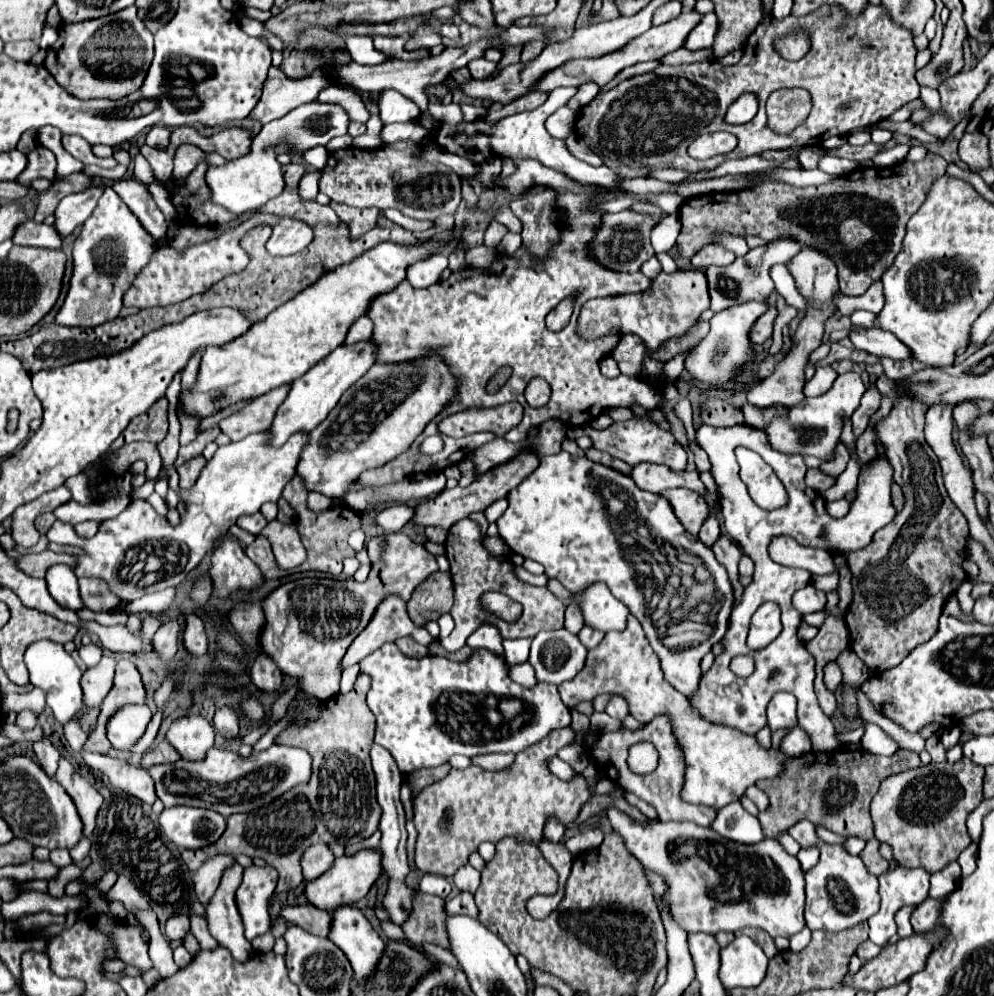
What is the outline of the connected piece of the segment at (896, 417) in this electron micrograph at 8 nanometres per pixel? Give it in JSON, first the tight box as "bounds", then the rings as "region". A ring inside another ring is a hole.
{"bounds":[845,392,967,672],"region":[[[897,392],[891,414],[879,422],[879,440],[887,446],[893,480],[905,494],[905,506],[879,532],[869,546],[847,554],[851,570],[853,602],[845,614],[849,648],[871,672],[897,666],[915,646],[937,632],[937,622],[949,594],[967,580],[963,570],[967,518],[951,502],[937,456],[923,436],[925,404]]]}

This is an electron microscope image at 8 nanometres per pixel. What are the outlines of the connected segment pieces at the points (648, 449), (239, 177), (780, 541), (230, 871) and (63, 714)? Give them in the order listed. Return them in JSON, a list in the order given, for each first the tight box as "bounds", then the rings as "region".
[{"bounds":[567,420,687,470],"region":[[[627,420],[627,422],[615,422],[607,430],[593,430],[589,424],[583,428],[569,428],[567,438],[577,438],[581,434],[587,434],[593,440],[593,446],[601,452],[611,454],[613,458],[619,458],[627,462],[629,466],[637,466],[641,462],[651,462],[651,464],[665,464],[669,468],[685,470],[687,466],[687,452],[685,448],[673,438],[669,430],[663,430],[657,424],[651,424],[647,420]]]},{"bounds":[207,102,349,214],"region":[[[309,102],[301,104],[301,108],[295,108],[287,116],[273,120],[263,126],[263,130],[255,136],[251,152],[239,160],[231,160],[225,166],[209,166],[207,170],[207,184],[213,190],[213,202],[225,206],[227,210],[235,214],[243,214],[249,210],[259,210],[265,206],[271,198],[283,192],[283,174],[281,164],[275,160],[281,152],[291,150],[307,150],[313,146],[325,146],[331,138],[347,134],[349,126],[349,114],[339,104],[321,104],[321,102]]]},{"bounds":[769,536,837,574],"region":[[[777,536],[769,544],[769,556],[773,562],[781,566],[805,568],[811,574],[833,574],[837,572],[833,558],[827,550],[801,546],[797,540],[789,536]]]},{"bounds":[207,864,253,962],"region":[[[233,864],[225,870],[217,892],[207,904],[207,922],[211,936],[219,942],[219,946],[227,948],[235,960],[245,962],[251,958],[253,948],[251,942],[247,942],[243,936],[243,922],[235,902],[235,892],[241,884],[241,874],[243,868],[239,864]]]},{"bounds":[25,640,99,732],"region":[[[49,640],[35,642],[25,652],[25,664],[27,664],[27,670],[31,674],[31,684],[37,686],[37,688],[41,688],[41,690],[45,690],[45,694],[47,694],[47,706],[53,710],[57,722],[67,724],[73,718],[77,718],[79,726],[85,728],[85,732],[93,732],[93,728],[97,724],[99,710],[89,712],[85,708],[85,704],[83,704],[83,692],[81,692],[81,686],[79,686],[81,670],[77,668],[75,660],[63,650],[63,646],[55,644],[55,642],[49,642]]]}]

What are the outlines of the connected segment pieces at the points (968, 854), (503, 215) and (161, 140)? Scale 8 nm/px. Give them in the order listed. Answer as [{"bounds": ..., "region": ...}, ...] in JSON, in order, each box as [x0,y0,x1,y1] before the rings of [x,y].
[{"bounds":[957,844,977,876],"region":[[[969,844],[961,856],[957,858],[959,866],[963,868],[963,876],[969,876],[977,868],[977,844]]]},{"bounds":[495,205,522,234],"region":[[[509,205],[502,206],[495,216],[495,220],[504,224],[508,231],[520,234],[522,232],[521,221],[513,214]]]},{"bounds":[147,126,171,148],"region":[[[153,126],[149,130],[149,134],[147,134],[147,144],[153,146],[153,148],[167,148],[169,136],[171,136],[169,128],[165,128],[165,126]]]}]

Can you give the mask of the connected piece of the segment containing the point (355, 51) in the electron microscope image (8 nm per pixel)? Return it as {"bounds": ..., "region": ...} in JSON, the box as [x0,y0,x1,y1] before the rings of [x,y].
{"bounds":[323,26,387,64],"region":[[[333,26],[323,28],[323,30],[329,30],[331,34],[341,36],[343,42],[345,42],[345,46],[347,46],[347,50],[349,50],[349,54],[351,54],[351,58],[355,62],[359,62],[359,64],[379,64],[379,62],[387,60],[387,56],[383,52],[379,52],[379,50],[373,48],[373,40],[369,36],[347,34],[347,32],[343,32],[339,28],[333,28]]]}

